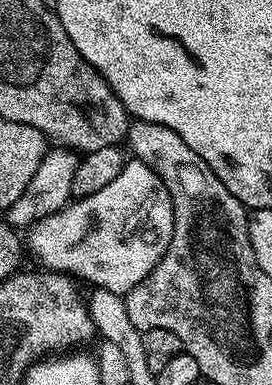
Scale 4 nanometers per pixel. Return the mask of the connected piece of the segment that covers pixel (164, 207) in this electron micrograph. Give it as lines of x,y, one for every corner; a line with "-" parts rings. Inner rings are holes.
131,158
109,186
101,186
97,194
72,199
60,212
31,225
25,244
44,269
72,274
106,292
126,294
161,262
169,238
173,238
169,190
165,190
161,178
145,162

